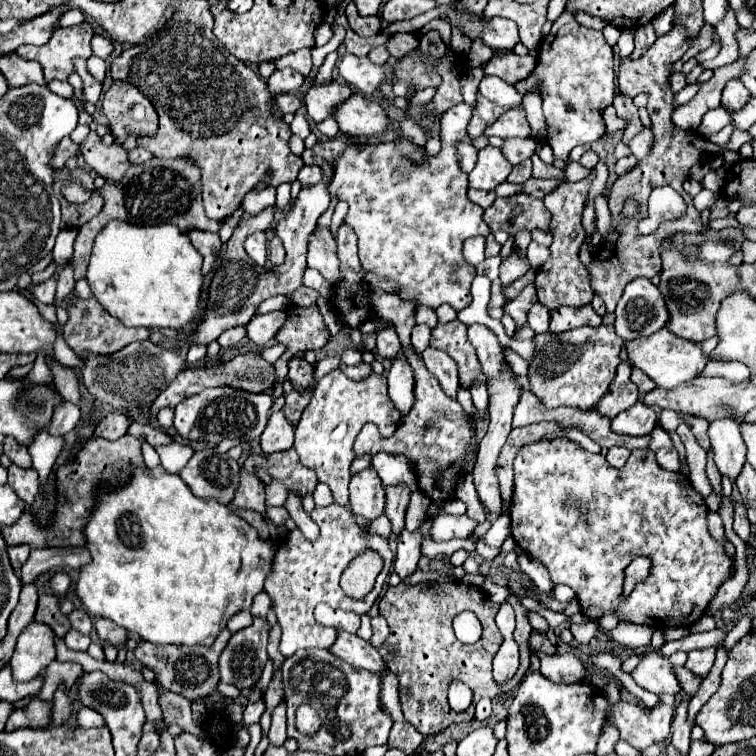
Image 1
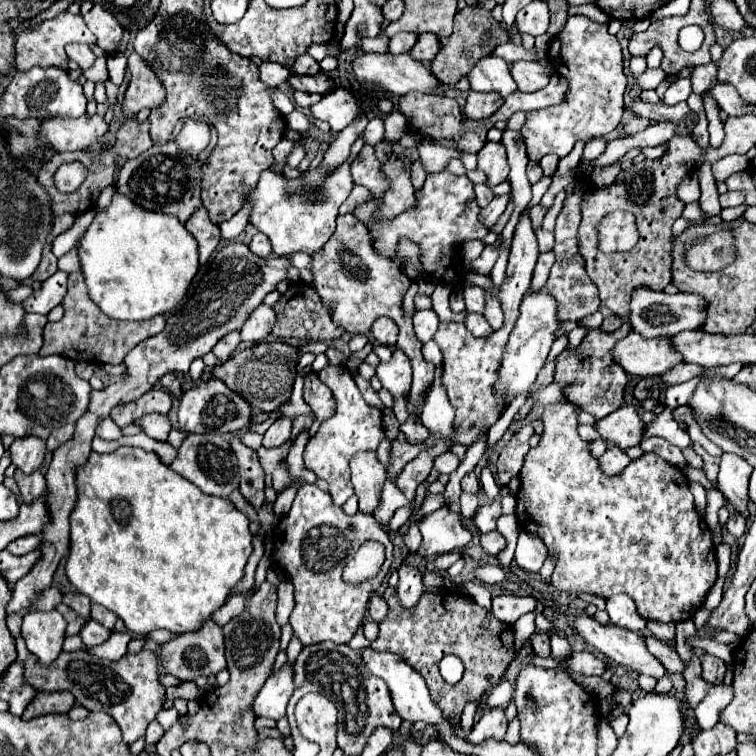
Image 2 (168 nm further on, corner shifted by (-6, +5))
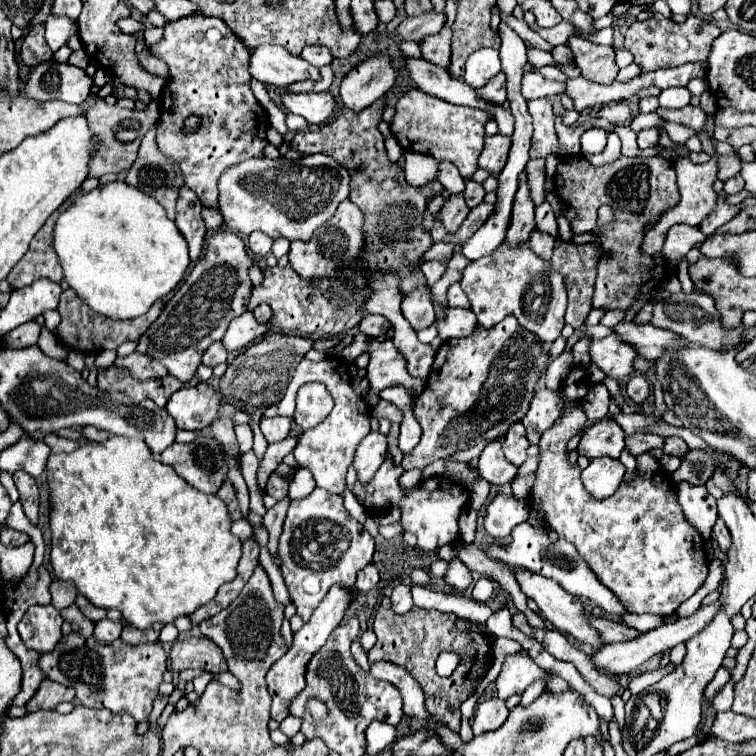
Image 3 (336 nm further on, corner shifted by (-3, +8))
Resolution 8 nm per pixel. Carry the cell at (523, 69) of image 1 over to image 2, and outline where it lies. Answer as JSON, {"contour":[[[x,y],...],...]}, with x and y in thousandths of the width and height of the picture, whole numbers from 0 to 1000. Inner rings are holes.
{"contour":[[[681,81],[676,83],[676,102],[681,104],[687,120],[713,120],[726,110],[726,99],[729,94],[718,91],[713,83],[708,81]]]}

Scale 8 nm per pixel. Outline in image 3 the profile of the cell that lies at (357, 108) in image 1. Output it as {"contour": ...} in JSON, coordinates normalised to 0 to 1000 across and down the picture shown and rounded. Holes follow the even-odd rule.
{"contour":[[[373,122],[373,140],[386,151],[397,151],[407,164],[429,164],[442,153],[444,146],[437,122],[423,122],[423,124]]]}

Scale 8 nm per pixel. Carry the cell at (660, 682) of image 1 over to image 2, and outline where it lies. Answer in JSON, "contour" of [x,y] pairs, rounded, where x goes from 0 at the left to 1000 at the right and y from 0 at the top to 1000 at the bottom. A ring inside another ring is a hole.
{"contour":[[[763,816],[758,821],[761,835],[784,853],[792,864],[811,872],[819,880],[832,882],[840,890],[866,896],[869,901],[882,893],[880,882],[856,861],[848,837],[829,835],[813,827],[795,827],[782,816]]]}

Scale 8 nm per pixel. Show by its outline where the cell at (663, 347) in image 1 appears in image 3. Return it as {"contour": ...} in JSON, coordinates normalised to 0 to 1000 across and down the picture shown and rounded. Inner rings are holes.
{"contour":[[[807,442],[802,447],[780,450],[780,479],[788,481],[807,500],[825,500],[839,492],[836,479],[841,474],[841,463],[820,450],[820,444]]]}

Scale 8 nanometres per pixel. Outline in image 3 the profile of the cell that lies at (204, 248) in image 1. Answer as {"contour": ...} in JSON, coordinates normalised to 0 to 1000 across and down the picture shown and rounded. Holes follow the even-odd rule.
{"contour":[[[238,246],[230,294],[233,294],[233,302],[238,304],[238,310],[243,312],[243,317],[249,320],[251,344],[257,344],[257,347],[265,339],[265,331],[270,323],[270,310],[272,310],[272,299],[270,299],[265,280],[267,280],[267,270],[265,270],[262,259],[254,251],[249,251],[246,246]]]}

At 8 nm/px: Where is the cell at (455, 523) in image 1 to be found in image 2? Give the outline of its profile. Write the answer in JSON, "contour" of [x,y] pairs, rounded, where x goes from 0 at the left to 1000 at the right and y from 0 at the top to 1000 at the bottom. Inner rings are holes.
{"contour":[[[655,660],[652,665],[644,665],[628,676],[626,692],[636,700],[636,705],[644,705],[644,702],[655,700],[655,689],[660,684],[663,684],[663,671],[660,671],[660,663]]]}

